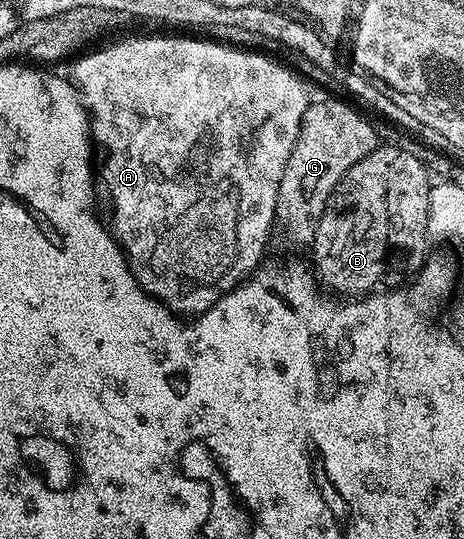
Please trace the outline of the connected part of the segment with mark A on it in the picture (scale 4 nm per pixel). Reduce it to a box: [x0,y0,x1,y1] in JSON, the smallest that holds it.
[70,36,310,318]

